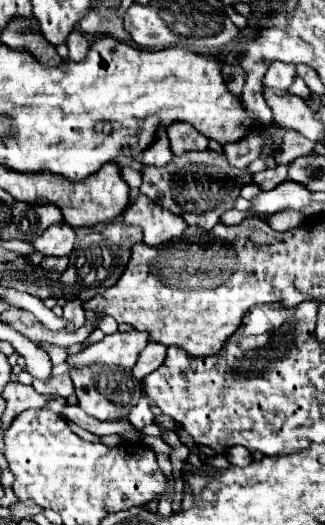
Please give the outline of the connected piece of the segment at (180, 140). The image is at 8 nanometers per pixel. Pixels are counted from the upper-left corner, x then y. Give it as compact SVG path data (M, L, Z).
M174 123L172 127L168 127L166 133L168 133L174 155L182 155L186 151L206 151L208 149L208 139L200 135L196 129L188 127L186 123Z

